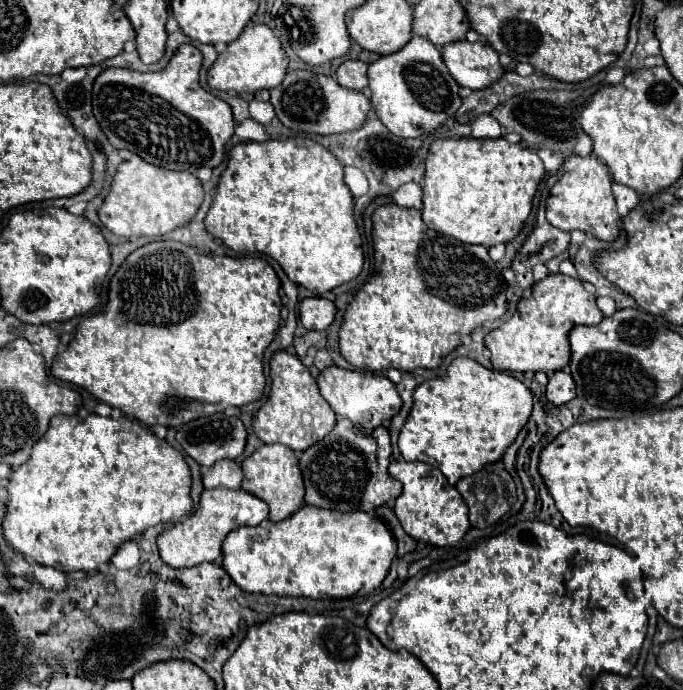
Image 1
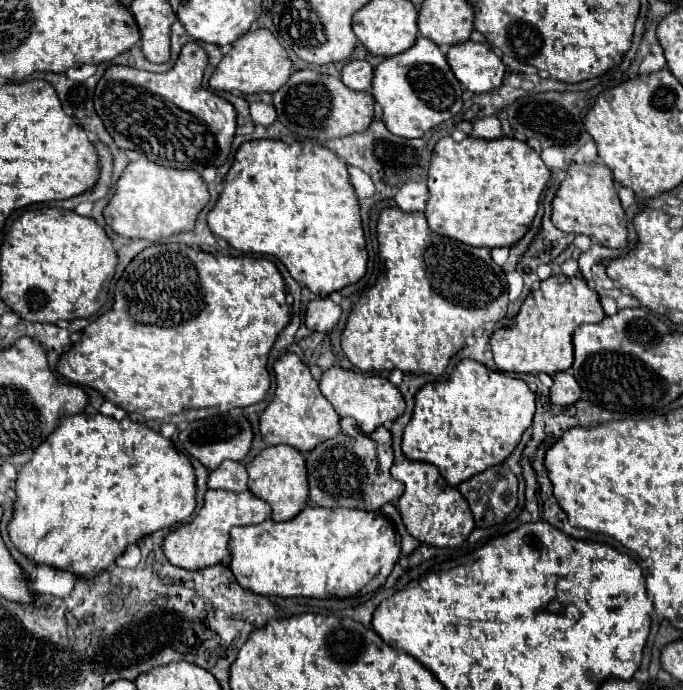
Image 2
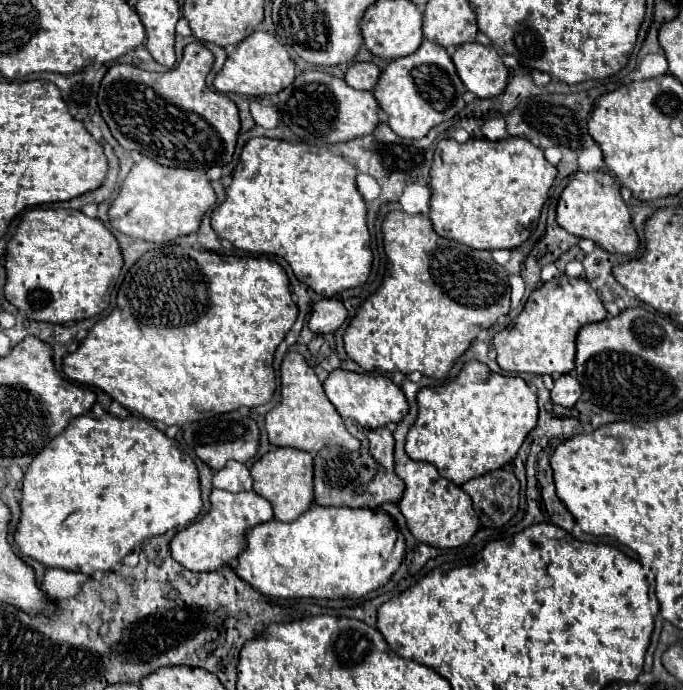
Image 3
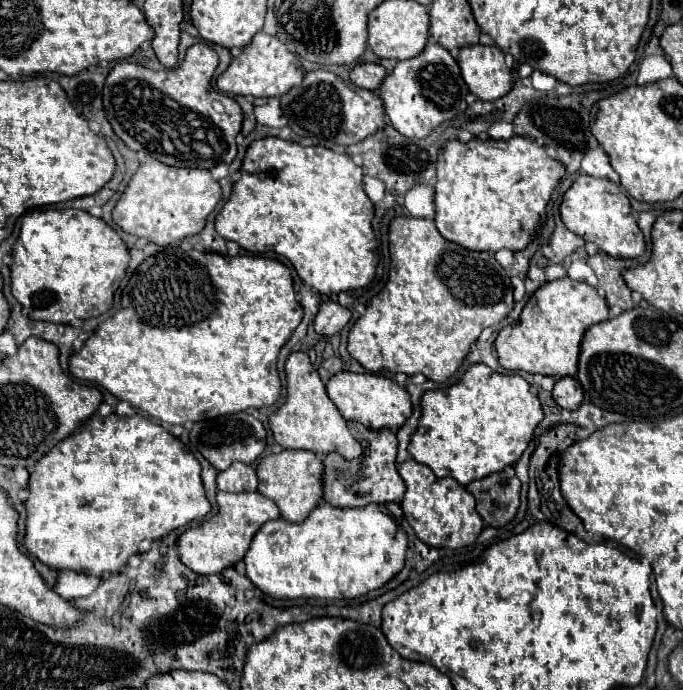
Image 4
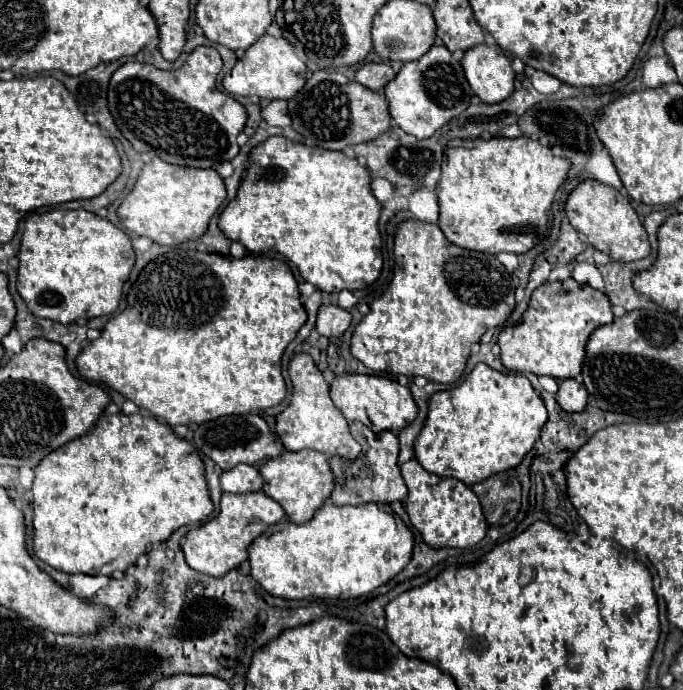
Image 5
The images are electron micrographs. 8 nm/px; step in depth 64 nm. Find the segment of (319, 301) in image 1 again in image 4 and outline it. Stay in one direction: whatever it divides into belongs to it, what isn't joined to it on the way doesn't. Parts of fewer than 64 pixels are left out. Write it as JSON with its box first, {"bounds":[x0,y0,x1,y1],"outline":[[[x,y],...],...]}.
{"bounds":[314,302,352,336],"outline":[[[324,302],[314,318],[314,330],[322,336],[340,334],[340,330],[350,322],[352,314],[348,308],[340,306],[338,302]]]}

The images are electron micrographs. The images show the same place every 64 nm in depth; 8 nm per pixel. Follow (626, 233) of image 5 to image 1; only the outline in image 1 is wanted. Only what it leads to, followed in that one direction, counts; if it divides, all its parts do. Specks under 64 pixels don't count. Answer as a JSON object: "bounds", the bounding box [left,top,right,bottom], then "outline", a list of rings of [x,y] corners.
{"bounds":[546,156,620,242],"outline":[[[568,156],[558,170],[558,182],[552,186],[546,202],[546,218],[564,232],[582,230],[592,238],[614,242],[620,236],[620,214],[612,196],[612,176],[606,164],[596,156]]]}

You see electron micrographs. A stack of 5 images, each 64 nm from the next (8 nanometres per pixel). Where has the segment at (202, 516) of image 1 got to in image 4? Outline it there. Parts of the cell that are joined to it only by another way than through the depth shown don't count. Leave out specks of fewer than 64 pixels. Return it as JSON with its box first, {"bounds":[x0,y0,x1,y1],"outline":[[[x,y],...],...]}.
{"bounds":[178,492,280,574],"outline":[[[218,492],[216,500],[218,500],[218,514],[214,514],[212,518],[208,518],[198,526],[188,528],[178,538],[180,560],[196,574],[216,574],[222,572],[224,568],[238,564],[244,558],[250,540],[254,538],[258,528],[262,528],[268,520],[280,518],[278,506],[260,492],[244,492],[244,494]]]}

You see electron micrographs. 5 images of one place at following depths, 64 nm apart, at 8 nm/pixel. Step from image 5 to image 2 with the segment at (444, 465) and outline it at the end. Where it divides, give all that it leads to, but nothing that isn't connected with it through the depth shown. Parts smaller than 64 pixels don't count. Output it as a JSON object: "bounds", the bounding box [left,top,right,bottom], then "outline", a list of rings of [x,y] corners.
{"bounds":[402,358,536,486],"outline":[[[464,358],[448,380],[428,382],[416,392],[414,416],[410,424],[404,428],[402,452],[406,454],[408,460],[420,460],[438,466],[440,474],[448,480],[448,484],[458,486],[470,476],[476,476],[486,468],[504,462],[518,446],[522,434],[532,426],[534,412],[536,412],[536,396],[524,380],[506,376],[502,372],[492,372],[484,364]]]}

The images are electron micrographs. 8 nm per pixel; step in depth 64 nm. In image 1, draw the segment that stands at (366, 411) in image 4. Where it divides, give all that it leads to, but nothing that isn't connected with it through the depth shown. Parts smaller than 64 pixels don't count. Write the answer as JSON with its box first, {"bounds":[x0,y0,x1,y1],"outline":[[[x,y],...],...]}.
{"bounds":[318,366,402,434],"outline":[[[330,366],[320,372],[318,388],[324,400],[332,406],[332,410],[338,416],[348,418],[364,434],[370,434],[382,422],[392,420],[402,408],[402,398],[398,396],[396,386],[384,374],[372,374],[372,372],[364,374],[356,370],[344,370],[338,366]]]}

